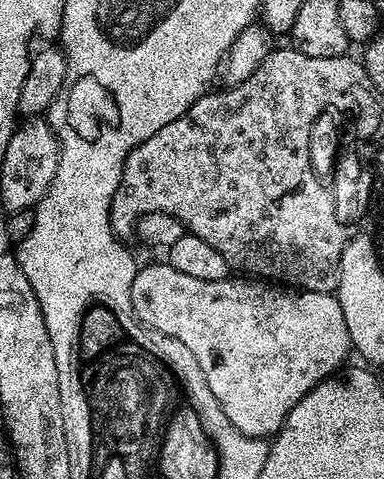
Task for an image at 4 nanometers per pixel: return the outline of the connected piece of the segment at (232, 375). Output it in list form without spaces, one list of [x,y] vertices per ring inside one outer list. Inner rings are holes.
[[[162,262],[162,264],[150,264],[147,268],[146,265],[139,267],[132,282],[132,306],[134,313],[147,328],[153,328],[155,332],[163,332],[166,336],[184,342],[184,346],[188,346],[188,350],[196,354],[196,362],[200,362],[200,370],[204,370],[204,378],[208,378],[208,386],[212,394],[216,394],[216,402],[220,402],[220,410],[228,414],[228,422],[232,422],[236,430],[249,436],[270,438],[277,434],[282,429],[282,423],[288,418],[292,406],[296,406],[296,402],[300,402],[300,398],[304,398],[304,394],[311,392],[319,382],[335,375],[345,365],[342,363],[345,362],[346,355],[351,355],[352,352],[348,326],[344,322],[344,310],[340,310],[337,295],[328,292],[291,290],[289,287],[279,286],[274,282],[263,282],[258,278],[227,278],[220,282],[204,282],[200,278],[180,274],[180,270],[176,270],[170,263]]]

